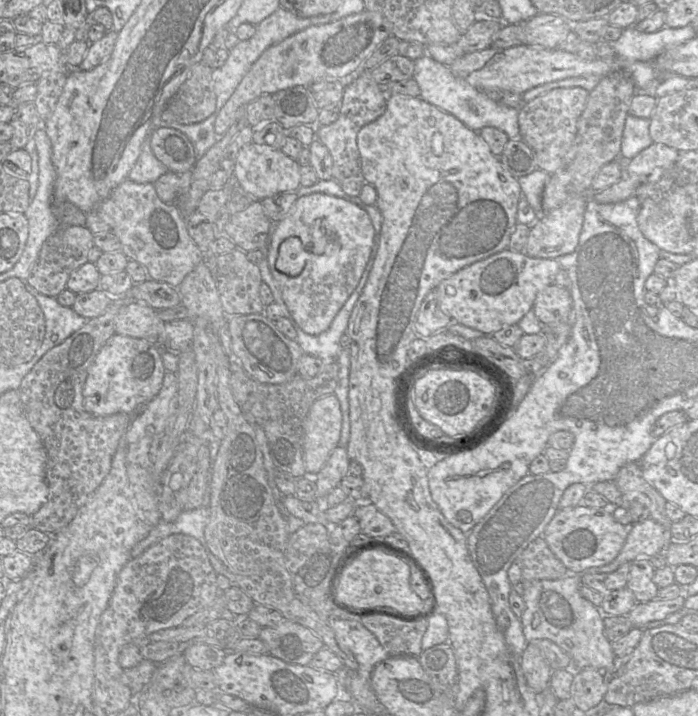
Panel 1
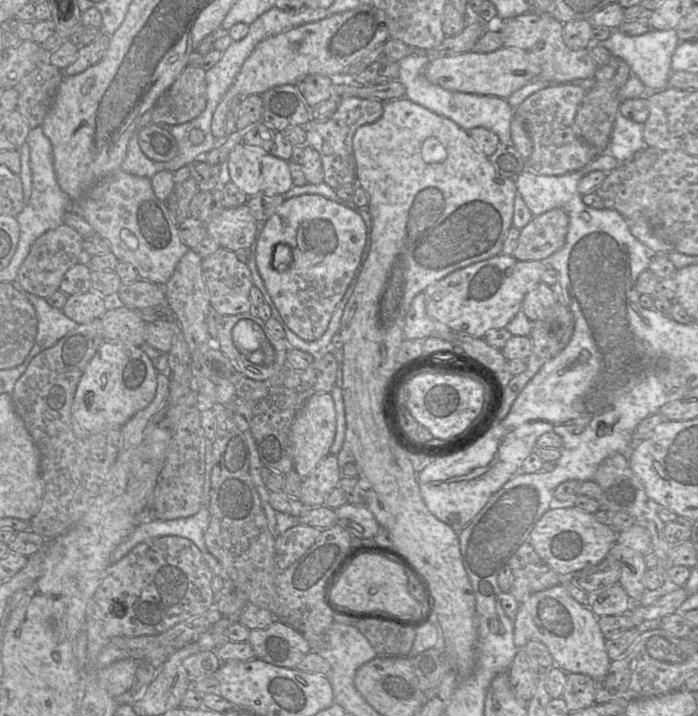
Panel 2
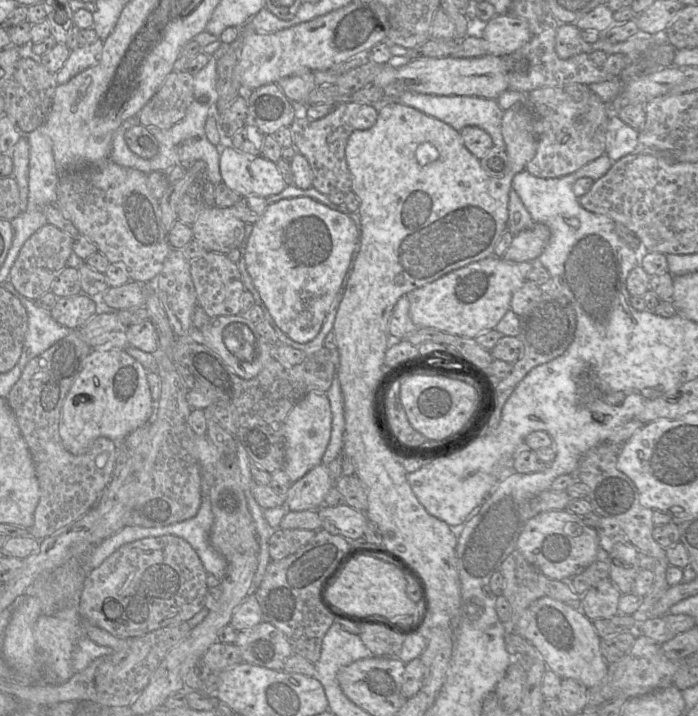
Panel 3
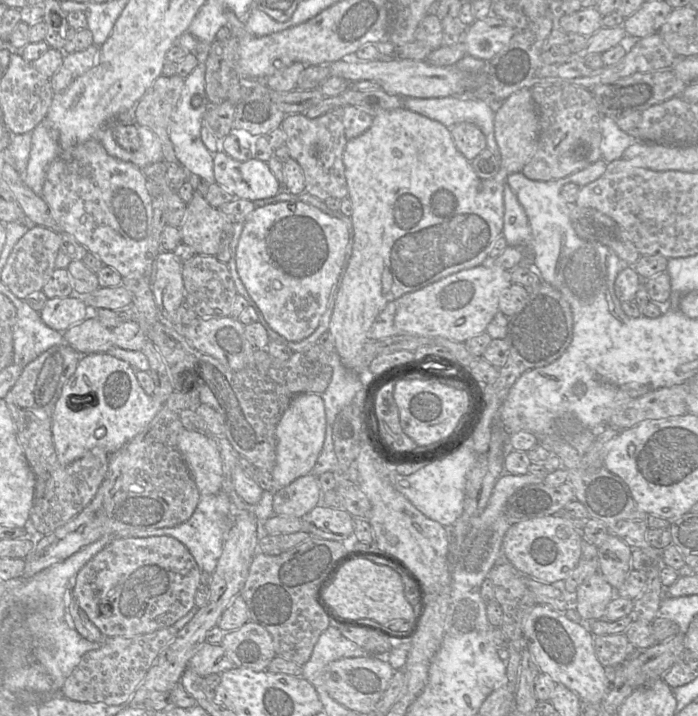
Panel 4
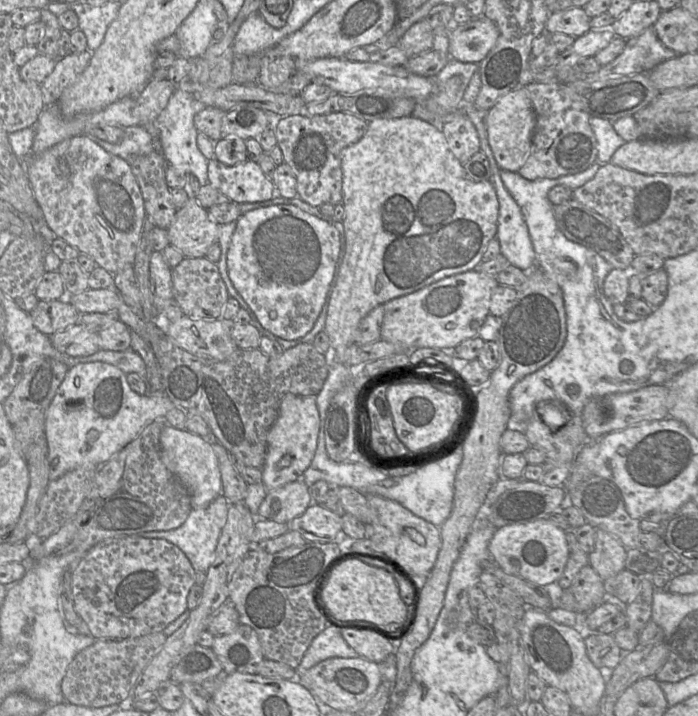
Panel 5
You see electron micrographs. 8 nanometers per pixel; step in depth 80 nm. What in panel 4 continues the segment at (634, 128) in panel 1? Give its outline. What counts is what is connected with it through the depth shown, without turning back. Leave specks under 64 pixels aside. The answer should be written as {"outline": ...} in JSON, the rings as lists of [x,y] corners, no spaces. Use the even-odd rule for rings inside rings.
{"outline":[[[602,116],[600,130],[602,133],[602,159],[607,163],[622,158],[625,149],[636,141],[632,136],[622,131],[617,126],[616,120],[611,117]]]}

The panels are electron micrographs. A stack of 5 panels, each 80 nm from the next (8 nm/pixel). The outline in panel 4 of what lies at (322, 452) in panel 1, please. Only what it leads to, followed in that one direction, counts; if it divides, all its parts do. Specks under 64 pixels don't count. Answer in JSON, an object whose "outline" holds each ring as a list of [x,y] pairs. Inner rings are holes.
{"outline":[[[307,393],[295,396],[276,427],[276,463],[271,473],[279,487],[311,473],[323,449],[325,433],[326,413],[322,395]]]}

